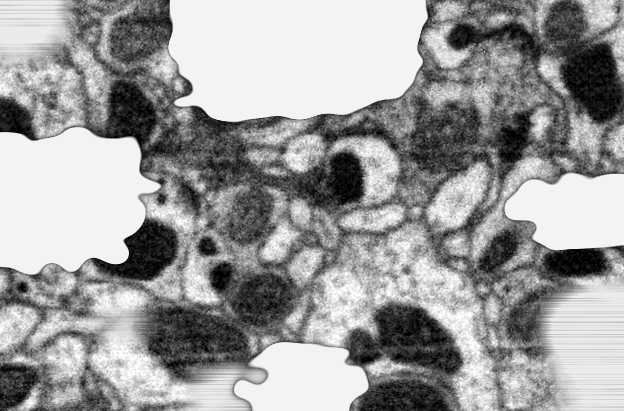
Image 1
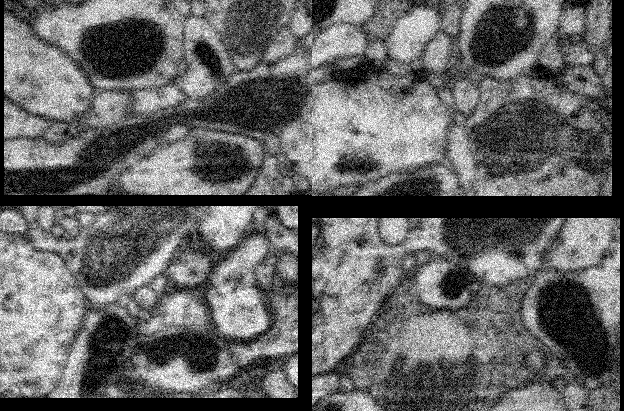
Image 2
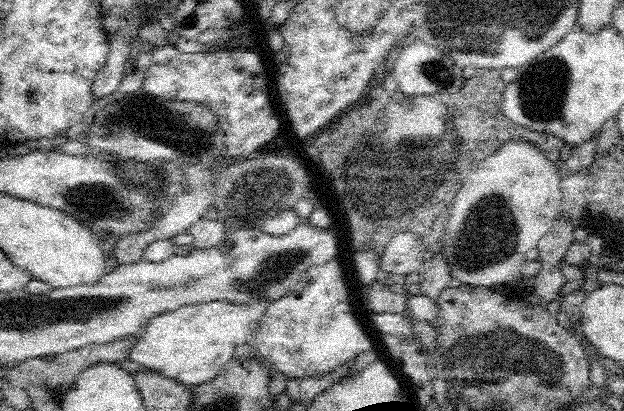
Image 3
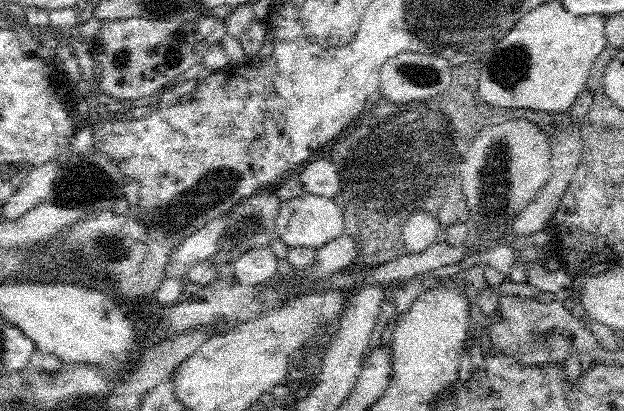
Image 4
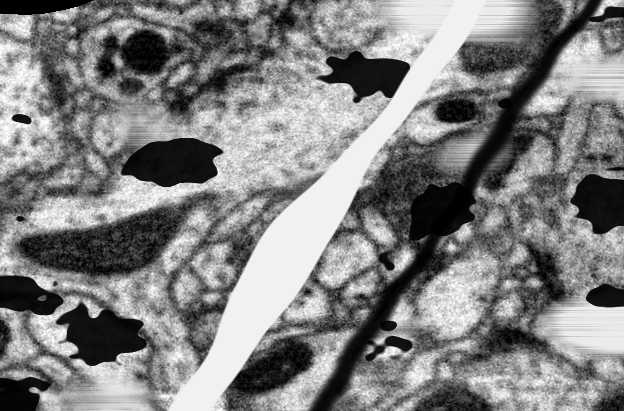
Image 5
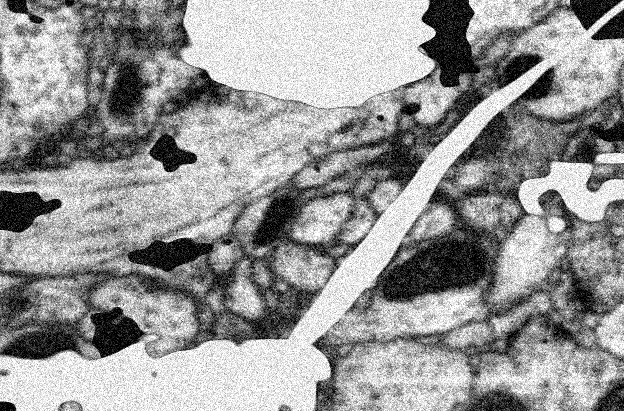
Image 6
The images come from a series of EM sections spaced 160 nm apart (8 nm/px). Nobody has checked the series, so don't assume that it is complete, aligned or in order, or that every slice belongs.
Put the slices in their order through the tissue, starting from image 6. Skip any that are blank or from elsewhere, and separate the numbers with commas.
6, 5, 4, 3, 2, 1

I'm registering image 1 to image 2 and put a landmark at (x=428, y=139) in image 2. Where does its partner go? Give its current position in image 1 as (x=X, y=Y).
(x=450, y=327)

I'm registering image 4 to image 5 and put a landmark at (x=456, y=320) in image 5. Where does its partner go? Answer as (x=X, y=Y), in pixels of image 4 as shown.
(x=456, y=305)

